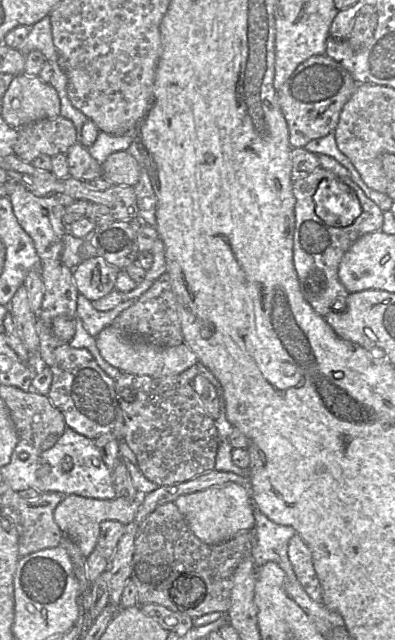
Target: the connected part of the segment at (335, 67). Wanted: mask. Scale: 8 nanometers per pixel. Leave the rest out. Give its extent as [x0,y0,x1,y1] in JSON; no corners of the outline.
[277,54,357,147]

